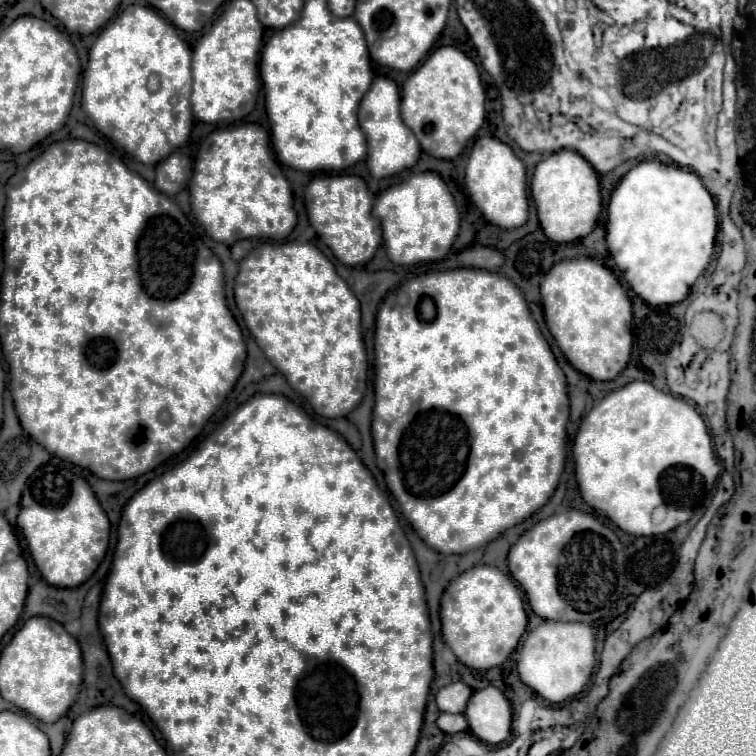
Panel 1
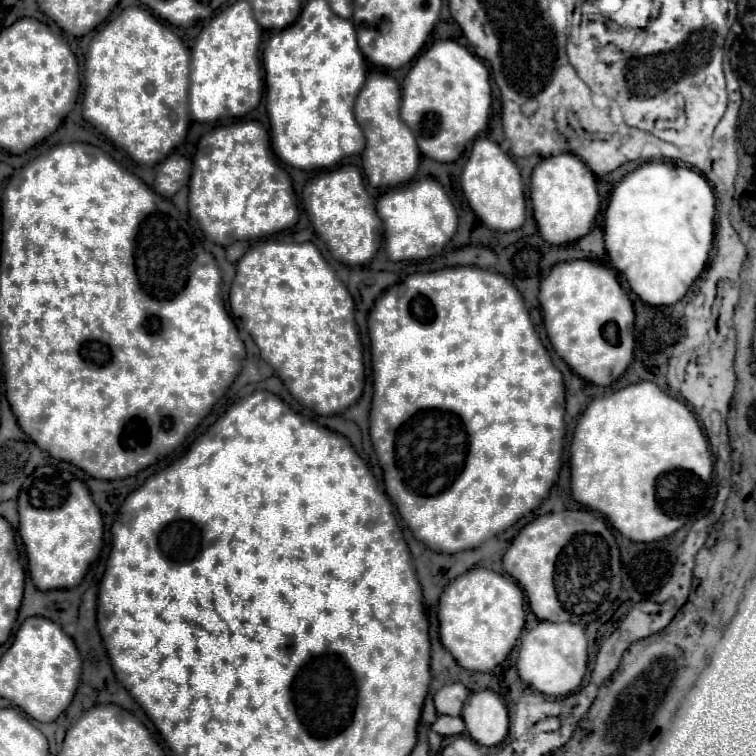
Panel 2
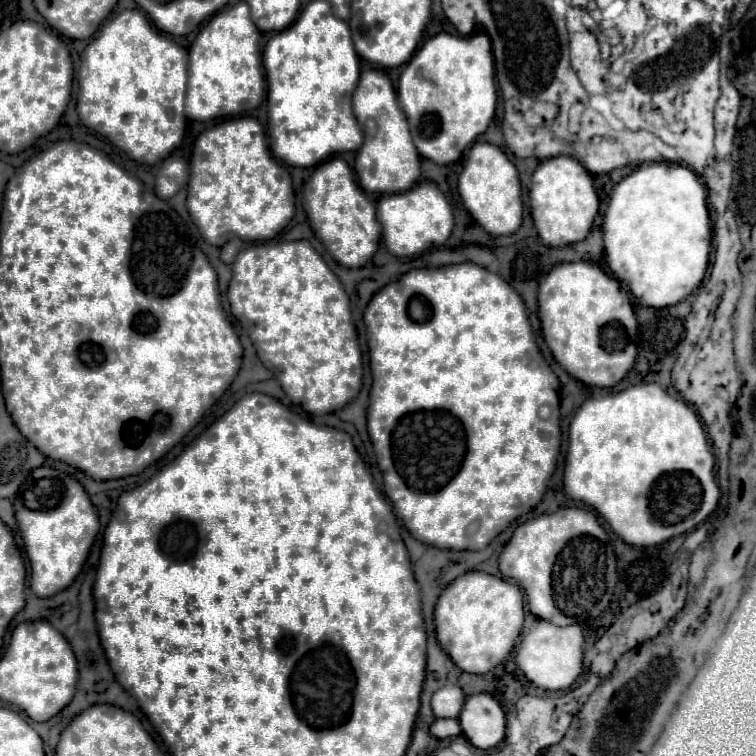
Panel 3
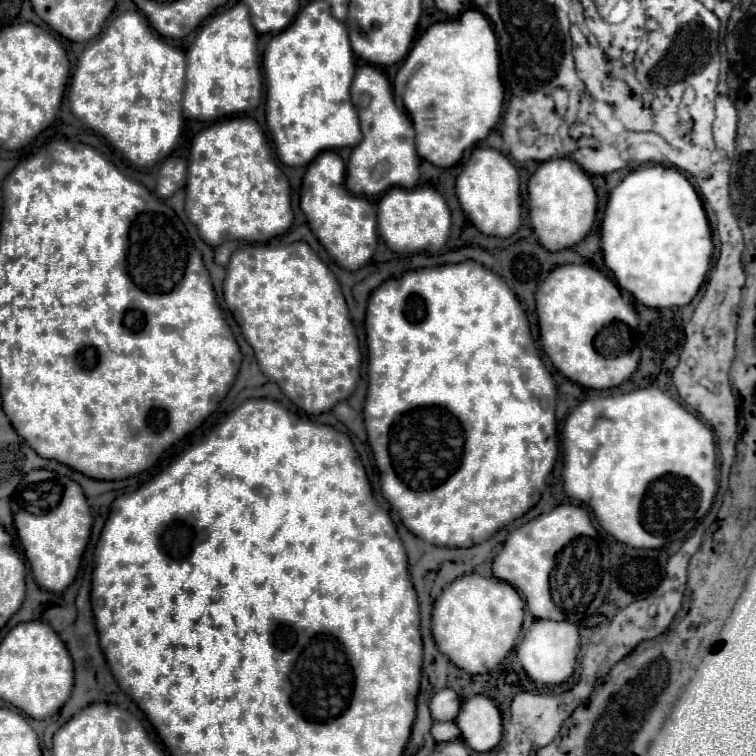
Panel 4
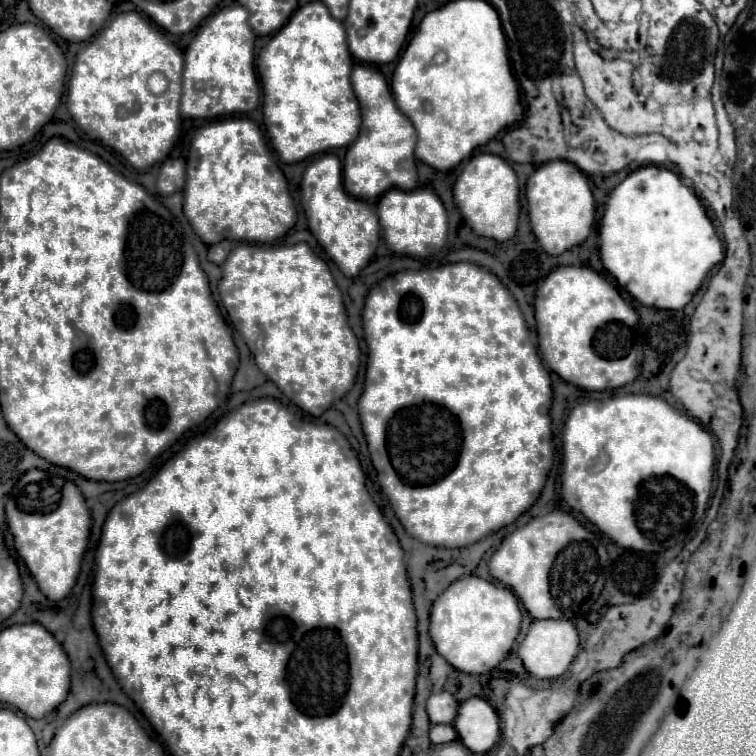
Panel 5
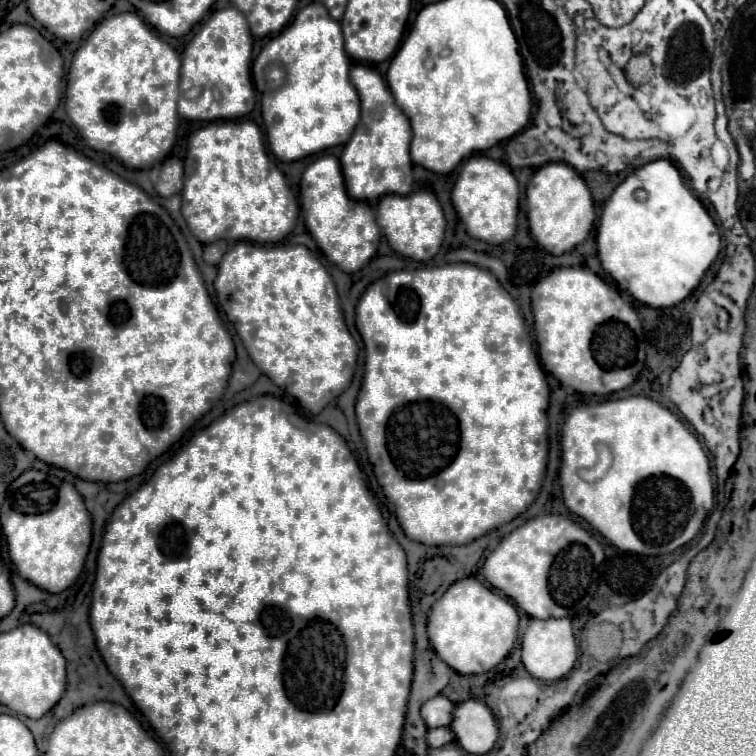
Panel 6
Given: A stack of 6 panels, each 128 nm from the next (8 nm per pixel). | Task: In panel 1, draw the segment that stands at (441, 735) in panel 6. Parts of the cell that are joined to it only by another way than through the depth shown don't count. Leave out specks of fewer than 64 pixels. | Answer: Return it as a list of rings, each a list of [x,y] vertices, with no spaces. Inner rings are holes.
[[[440,714],[436,724],[446,734],[458,734],[458,732],[468,730],[468,722],[466,722],[466,718],[462,714]]]

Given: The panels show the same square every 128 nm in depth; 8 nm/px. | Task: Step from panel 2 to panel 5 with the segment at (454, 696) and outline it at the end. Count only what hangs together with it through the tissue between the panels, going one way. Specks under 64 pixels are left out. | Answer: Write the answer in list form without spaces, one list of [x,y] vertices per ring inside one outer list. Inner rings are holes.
[[[436,692],[426,702],[426,712],[430,724],[452,724],[456,716],[458,702],[452,698],[450,692]]]

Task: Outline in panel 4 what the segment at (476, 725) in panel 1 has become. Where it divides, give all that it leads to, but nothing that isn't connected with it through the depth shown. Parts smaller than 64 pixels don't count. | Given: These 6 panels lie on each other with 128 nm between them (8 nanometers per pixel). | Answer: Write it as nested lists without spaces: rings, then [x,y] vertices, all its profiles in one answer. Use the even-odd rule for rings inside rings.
[[[486,696],[468,698],[460,708],[456,724],[474,752],[490,752],[502,738],[500,711]]]

